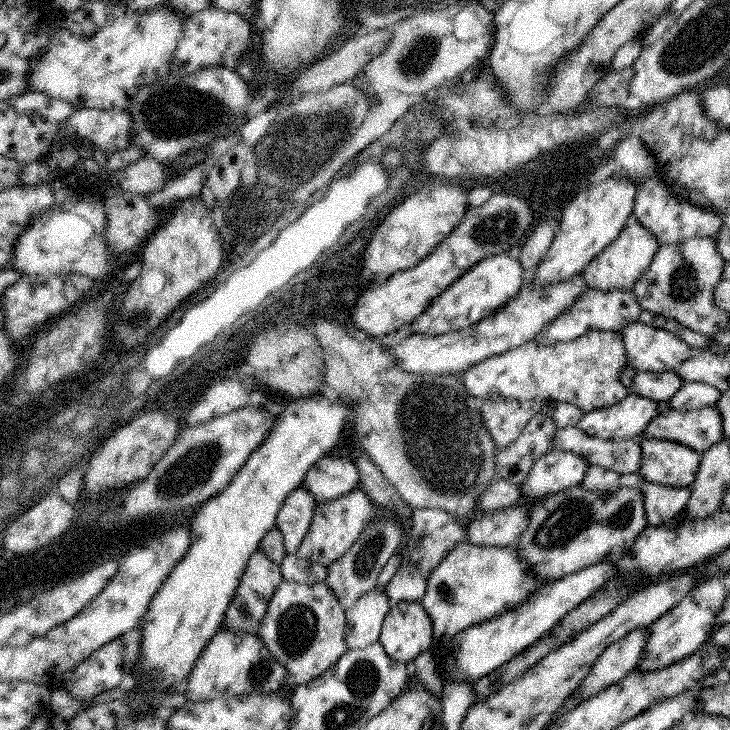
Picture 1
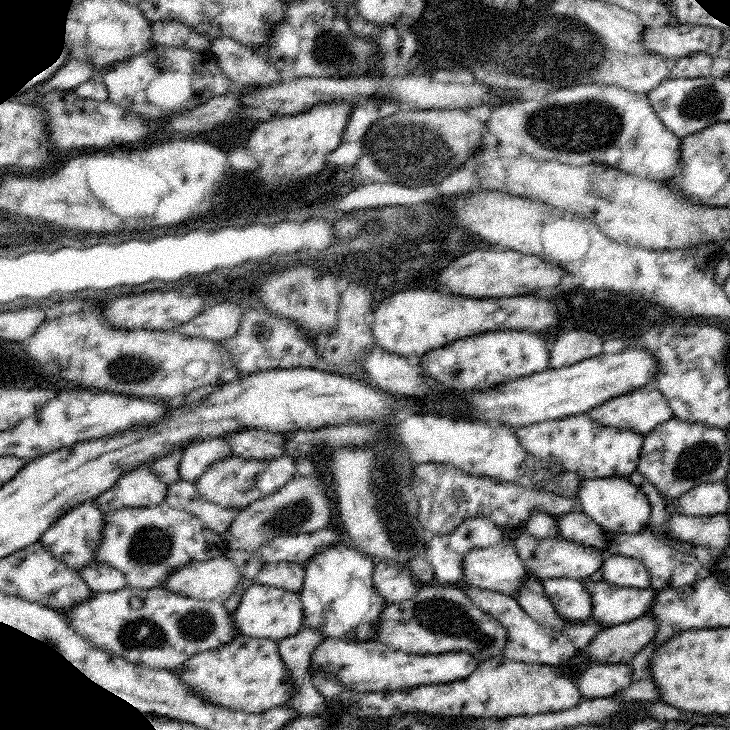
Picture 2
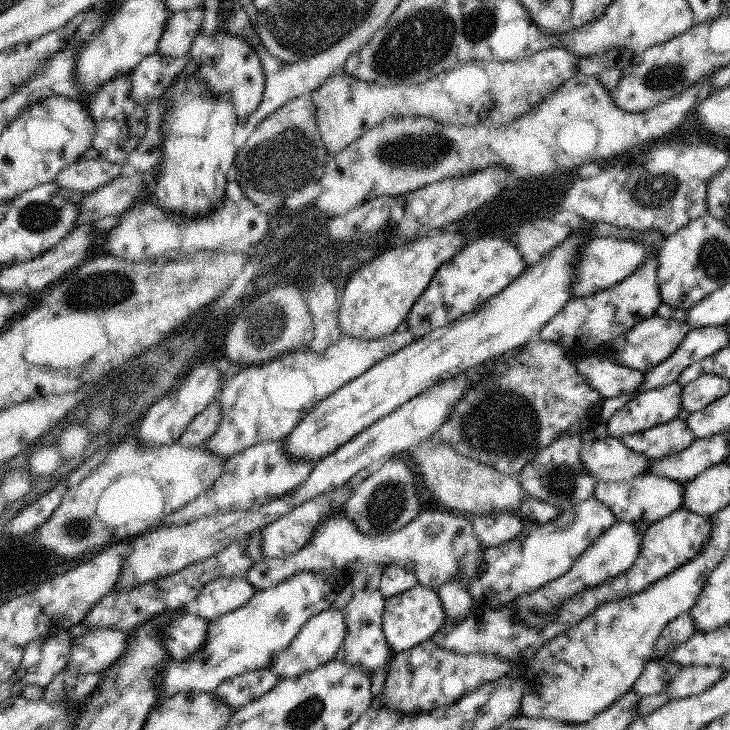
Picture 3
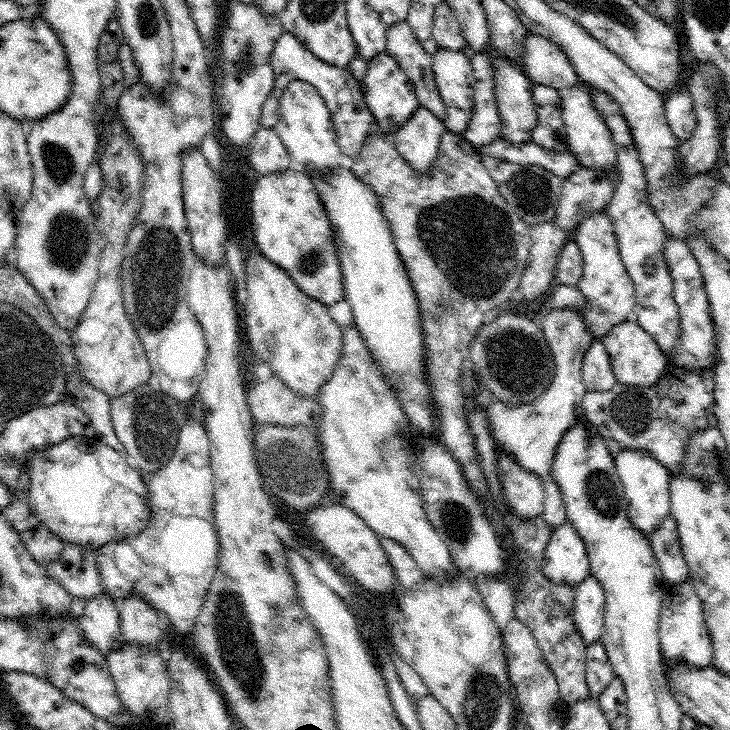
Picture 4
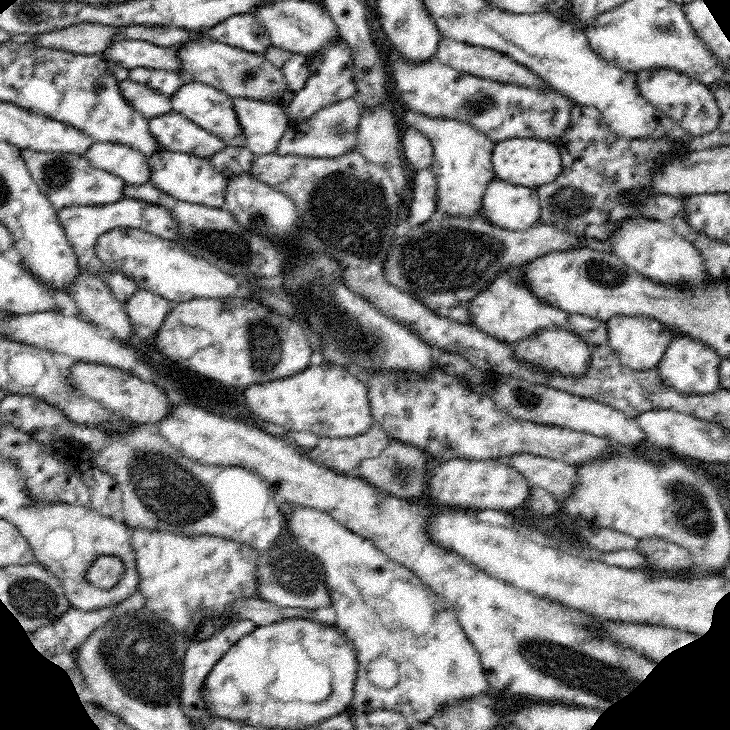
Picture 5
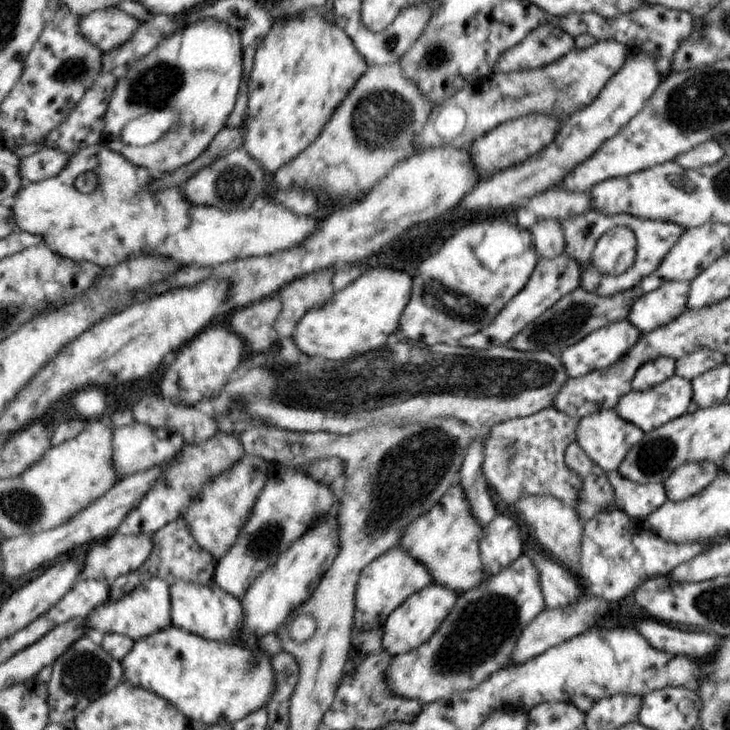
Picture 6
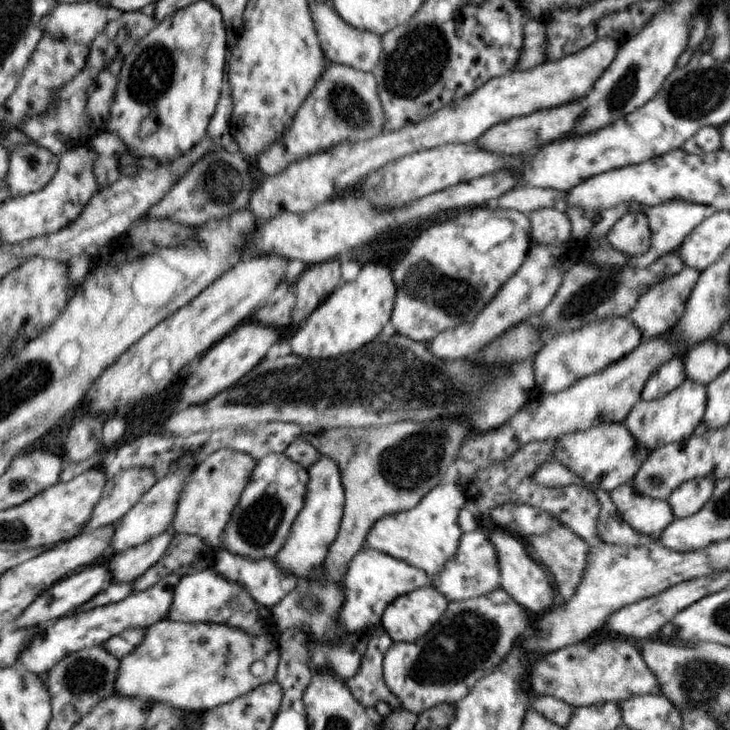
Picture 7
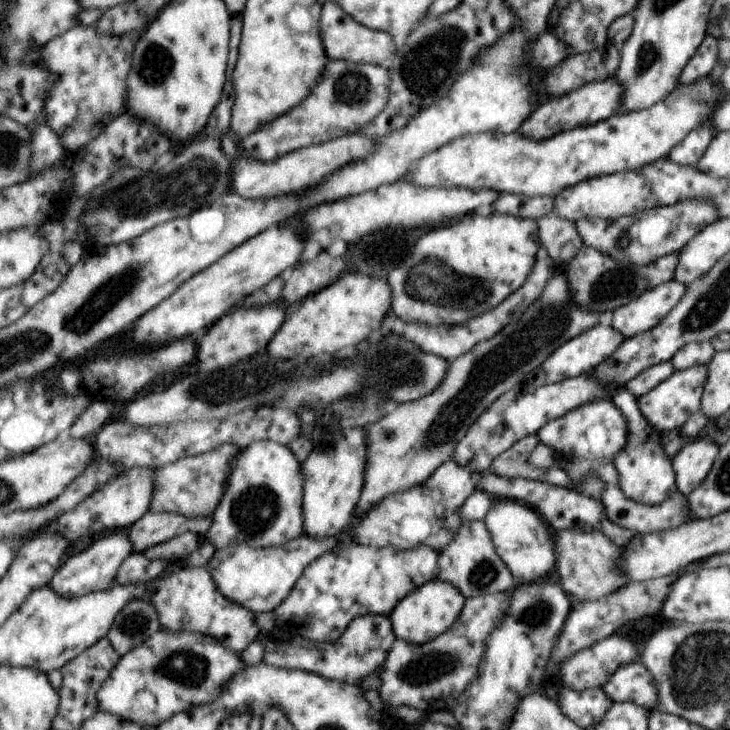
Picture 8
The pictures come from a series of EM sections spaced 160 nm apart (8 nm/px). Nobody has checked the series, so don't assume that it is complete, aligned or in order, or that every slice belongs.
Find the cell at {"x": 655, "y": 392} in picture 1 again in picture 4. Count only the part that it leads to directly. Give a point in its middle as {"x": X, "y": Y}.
{"x": 417, "y": 142}

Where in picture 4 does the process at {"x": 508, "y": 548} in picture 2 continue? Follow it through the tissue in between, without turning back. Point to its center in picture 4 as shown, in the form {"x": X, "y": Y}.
{"x": 513, "y": 86}

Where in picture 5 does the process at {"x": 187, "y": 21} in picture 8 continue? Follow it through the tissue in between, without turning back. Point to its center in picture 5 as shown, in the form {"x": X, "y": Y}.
{"x": 241, "y": 685}

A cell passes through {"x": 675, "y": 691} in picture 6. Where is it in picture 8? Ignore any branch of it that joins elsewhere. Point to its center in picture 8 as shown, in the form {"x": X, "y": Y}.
{"x": 632, "y": 683}

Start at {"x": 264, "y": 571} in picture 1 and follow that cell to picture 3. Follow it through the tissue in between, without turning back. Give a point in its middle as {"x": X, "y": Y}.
{"x": 229, "y": 594}

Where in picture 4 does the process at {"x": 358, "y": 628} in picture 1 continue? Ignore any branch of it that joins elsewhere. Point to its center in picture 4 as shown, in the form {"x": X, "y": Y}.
{"x": 647, "y": 482}

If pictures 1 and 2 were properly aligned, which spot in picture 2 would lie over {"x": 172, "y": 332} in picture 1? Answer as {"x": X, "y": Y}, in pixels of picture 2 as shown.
{"x": 225, "y": 235}

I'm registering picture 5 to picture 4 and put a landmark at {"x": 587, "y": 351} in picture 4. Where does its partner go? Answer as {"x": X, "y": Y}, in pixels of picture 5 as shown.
{"x": 492, "y": 195}

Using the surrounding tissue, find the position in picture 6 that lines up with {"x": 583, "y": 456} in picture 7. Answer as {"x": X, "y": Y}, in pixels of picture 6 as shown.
{"x": 586, "y": 434}

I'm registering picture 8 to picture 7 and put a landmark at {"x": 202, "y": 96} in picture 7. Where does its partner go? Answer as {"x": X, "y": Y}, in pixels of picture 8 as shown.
{"x": 206, "y": 97}

